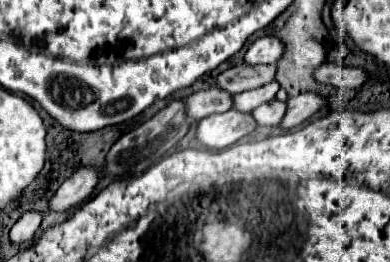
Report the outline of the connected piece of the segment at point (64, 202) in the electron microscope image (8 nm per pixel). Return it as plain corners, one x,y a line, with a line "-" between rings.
79,168
71,178
67,178
53,198
47,202
49,214
63,214
75,206
79,206
97,186
99,172
95,168

